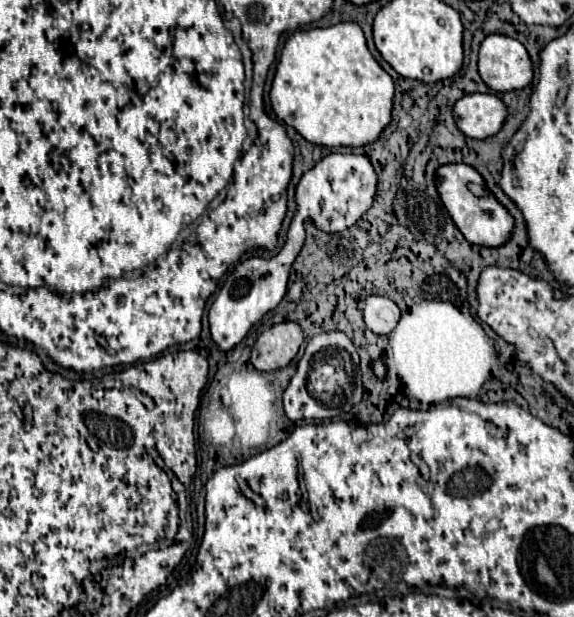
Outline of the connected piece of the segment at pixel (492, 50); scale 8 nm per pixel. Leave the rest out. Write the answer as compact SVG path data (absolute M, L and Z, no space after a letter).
M488 35L482 41L478 71L482 81L498 93L524 89L534 79L526 47L506 35Z

